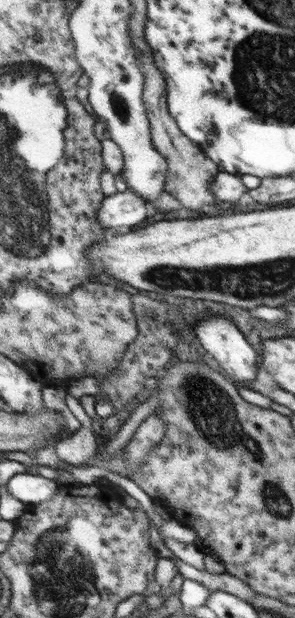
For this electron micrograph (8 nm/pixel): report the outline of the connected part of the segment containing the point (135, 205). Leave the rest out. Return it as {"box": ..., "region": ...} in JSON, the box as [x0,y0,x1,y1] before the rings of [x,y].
{"box":[99,189,150,228],"region":[[[126,189],[104,199],[104,206],[99,210],[99,220],[104,228],[128,228],[144,223],[150,215],[149,211],[149,203],[140,198],[138,192]]]}

